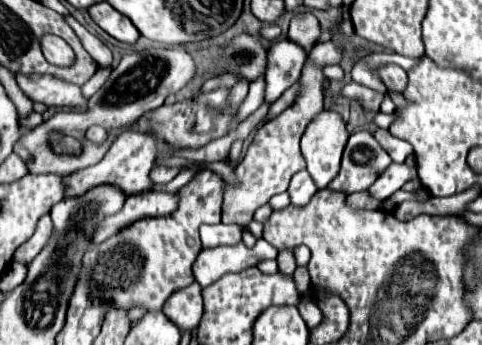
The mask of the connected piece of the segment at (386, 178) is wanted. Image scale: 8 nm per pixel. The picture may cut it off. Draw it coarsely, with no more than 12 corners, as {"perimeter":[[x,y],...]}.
{"perimeter":[[392,163],[369,187],[373,199],[387,199],[417,170],[405,163]]}

